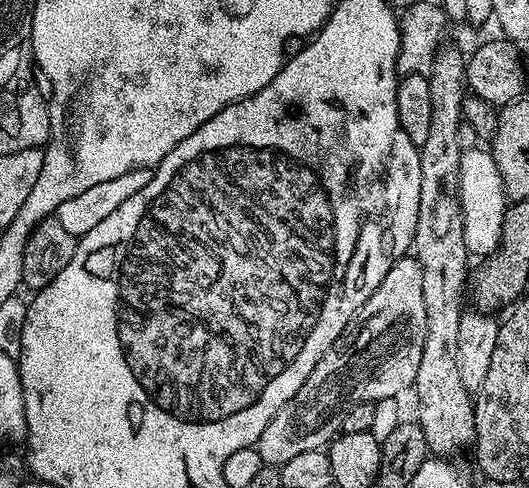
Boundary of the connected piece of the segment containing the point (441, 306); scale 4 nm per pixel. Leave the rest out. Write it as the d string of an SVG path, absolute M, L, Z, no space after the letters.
M450 43L444 44L442 48L439 50L439 54L435 56L435 62L433 63L433 67L431 68L431 72L429 74L429 80L431 82L431 99L433 102L433 120L431 122L431 126L429 127L429 136L425 139L425 143L419 146L419 158L421 159L421 203L419 204L419 210L417 211L417 231L415 232L415 243L413 246L413 256L416 261L419 262L419 266L421 267L421 287L425 290L425 317L427 319L427 334L425 335L425 351L421 351L421 367L417 367L417 375L415 376L415 384L413 386L413 394L415 393L415 401L419 404L419 417L417 416L417 423L421 427L421 431L425 431L425 443L427 444L428 450L432 454L438 455L440 458L447 459L452 455L451 453L455 453L458 449L463 449L472 444L475 439L475 406L473 404L473 395L468 391L465 387L465 383L461 383L461 374L459 369L457 368L457 323L461 323L461 315L465 311L465 305L463 305L463 293L465 297L465 290L469 285L469 265L467 269L467 261L469 262L469 254L467 252L467 248L465 247L465 223L463 222L463 204L461 203L461 199L459 198L459 168L461 167L461 155L463 154L463 148L459 145L459 140L457 139L457 131L462 127L465 123L462 113L462 101L465 96L465 90L467 89L467 57L465 53L462 53L461 50L458 49L455 45L450 45Z

